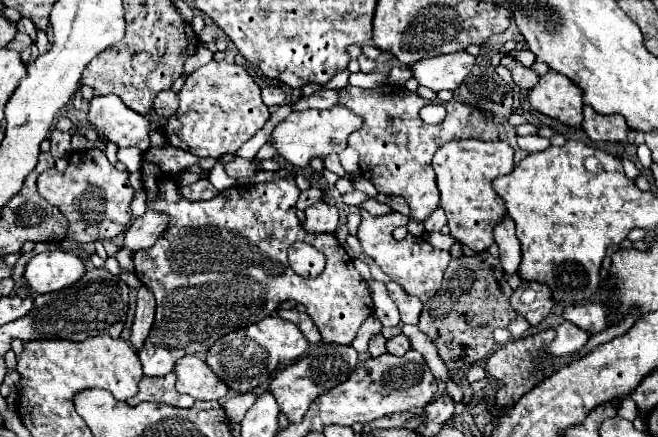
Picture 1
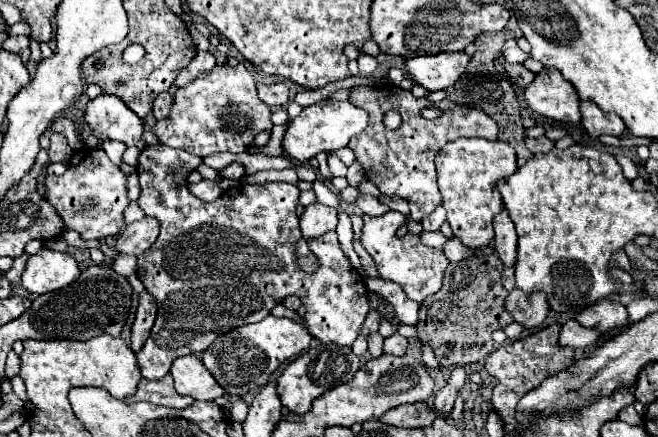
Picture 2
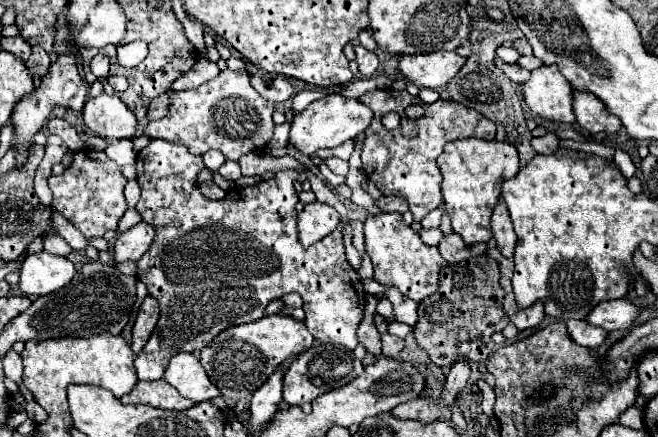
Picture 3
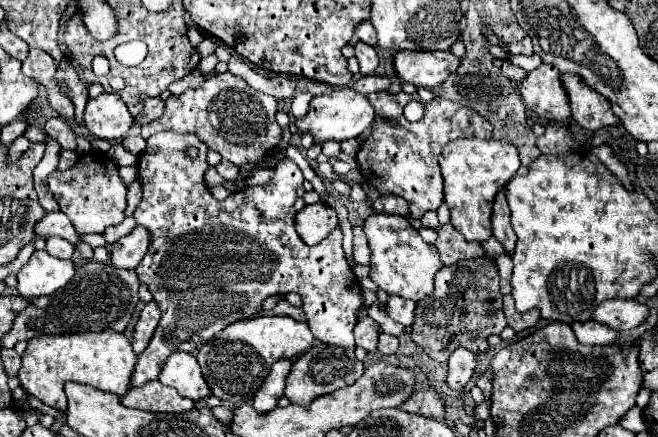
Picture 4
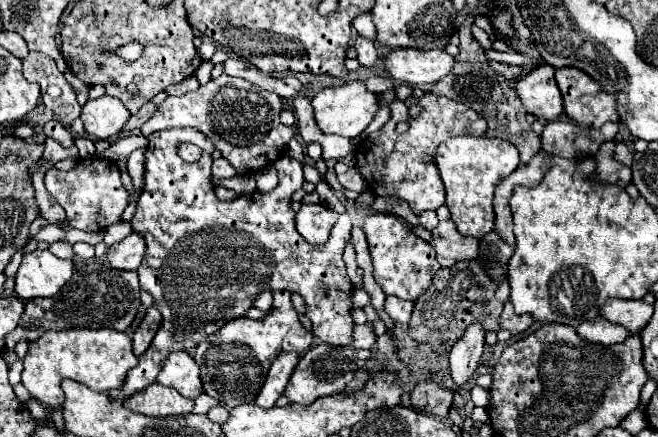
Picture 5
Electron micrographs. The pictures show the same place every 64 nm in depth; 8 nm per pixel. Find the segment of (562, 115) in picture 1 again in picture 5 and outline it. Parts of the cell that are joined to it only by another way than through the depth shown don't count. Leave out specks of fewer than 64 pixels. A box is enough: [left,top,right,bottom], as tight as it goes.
[516,64,562,120]

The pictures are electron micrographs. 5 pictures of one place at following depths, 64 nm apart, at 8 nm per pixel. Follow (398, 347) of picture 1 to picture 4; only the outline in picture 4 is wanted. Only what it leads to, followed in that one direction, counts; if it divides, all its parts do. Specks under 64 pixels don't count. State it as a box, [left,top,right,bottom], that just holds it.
[378,332,398,356]

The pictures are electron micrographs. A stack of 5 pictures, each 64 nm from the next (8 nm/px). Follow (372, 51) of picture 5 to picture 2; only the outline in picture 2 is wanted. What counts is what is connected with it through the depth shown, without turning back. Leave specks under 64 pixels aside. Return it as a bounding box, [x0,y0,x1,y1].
[358,50,378,76]

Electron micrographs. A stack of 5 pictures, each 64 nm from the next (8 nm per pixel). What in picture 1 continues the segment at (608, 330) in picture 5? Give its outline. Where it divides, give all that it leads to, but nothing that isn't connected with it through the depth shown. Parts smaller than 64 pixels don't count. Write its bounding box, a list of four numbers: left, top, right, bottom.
[546,322,590,358]

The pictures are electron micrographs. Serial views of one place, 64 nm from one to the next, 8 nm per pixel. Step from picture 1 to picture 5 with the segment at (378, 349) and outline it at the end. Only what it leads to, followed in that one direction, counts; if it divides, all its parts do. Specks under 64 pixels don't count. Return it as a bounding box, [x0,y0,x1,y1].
[352,322,376,350]

